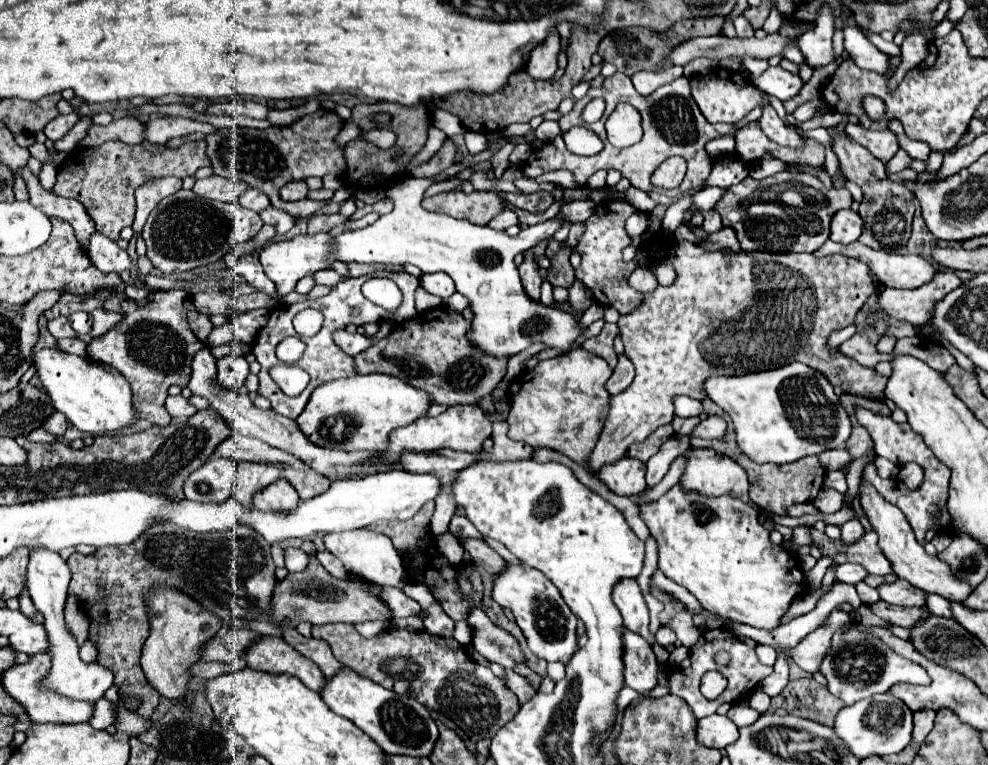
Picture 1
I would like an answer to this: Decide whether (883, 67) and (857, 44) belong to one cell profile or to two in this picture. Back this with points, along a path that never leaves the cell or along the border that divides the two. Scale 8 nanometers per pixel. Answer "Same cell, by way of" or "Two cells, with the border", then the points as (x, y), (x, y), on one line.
Same cell, by way of (871, 53)

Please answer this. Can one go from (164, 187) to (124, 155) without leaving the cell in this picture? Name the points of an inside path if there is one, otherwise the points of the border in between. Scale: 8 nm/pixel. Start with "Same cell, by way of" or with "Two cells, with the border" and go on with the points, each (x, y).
Two cells, with the border (132, 226), (136, 212), (134, 193), (137, 188), (157, 178), (175, 177), (182, 179)

